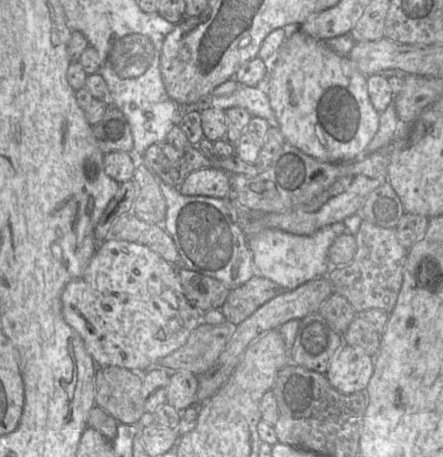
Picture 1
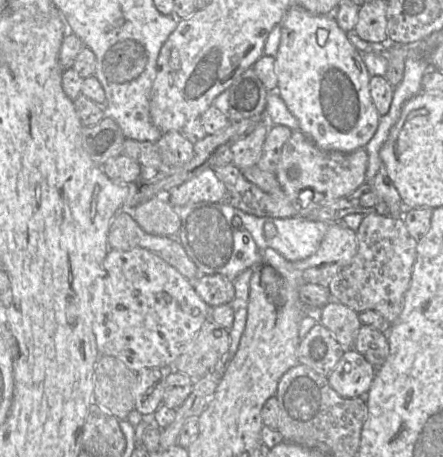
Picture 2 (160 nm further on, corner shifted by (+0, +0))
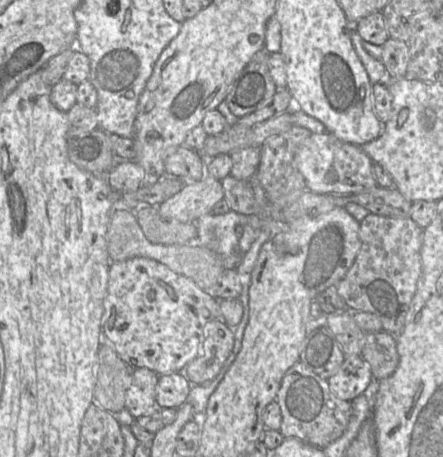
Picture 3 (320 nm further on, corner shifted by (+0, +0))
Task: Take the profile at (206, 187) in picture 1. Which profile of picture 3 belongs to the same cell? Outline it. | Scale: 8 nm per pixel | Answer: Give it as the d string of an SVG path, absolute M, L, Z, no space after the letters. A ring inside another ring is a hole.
M205 175L184 187L157 206L164 219L195 223L201 216L211 213L215 204L224 198L221 181Z

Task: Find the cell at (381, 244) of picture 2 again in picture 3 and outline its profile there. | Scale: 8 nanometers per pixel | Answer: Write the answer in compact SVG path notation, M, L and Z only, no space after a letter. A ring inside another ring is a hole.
M369 213L359 228L361 248L345 277L335 286L344 299L347 309L352 312L371 312L382 322L383 330L398 336L404 328L411 301L422 274L421 247L423 229L410 217L391 218Z

